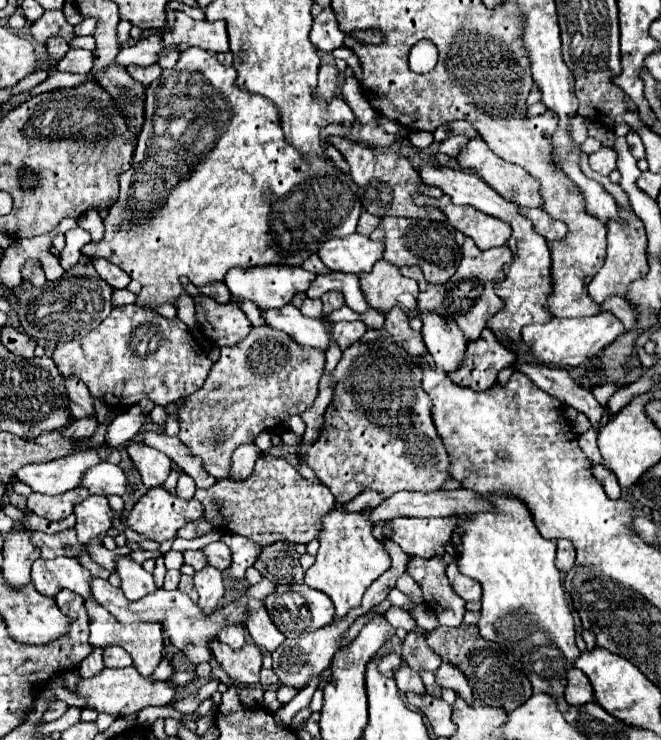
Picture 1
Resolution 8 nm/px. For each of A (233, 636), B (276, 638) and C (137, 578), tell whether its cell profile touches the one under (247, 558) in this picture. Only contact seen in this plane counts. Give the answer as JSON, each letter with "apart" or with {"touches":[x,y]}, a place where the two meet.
{"A":"apart","B":"apart","C":"apart"}

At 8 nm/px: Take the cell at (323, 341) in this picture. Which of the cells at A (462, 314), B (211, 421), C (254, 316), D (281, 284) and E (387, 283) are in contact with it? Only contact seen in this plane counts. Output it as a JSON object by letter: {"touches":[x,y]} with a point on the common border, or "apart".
{"A":"apart","B":{"touches":[294,339]},"C":{"touches":[263,317]},"D":{"touches":[276,308]},"E":"apart"}

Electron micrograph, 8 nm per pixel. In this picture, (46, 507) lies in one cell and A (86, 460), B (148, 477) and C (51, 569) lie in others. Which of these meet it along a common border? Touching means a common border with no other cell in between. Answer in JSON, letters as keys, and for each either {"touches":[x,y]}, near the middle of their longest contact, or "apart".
{"A":{"touches":[55,494]},"B":"apart","C":"apart"}

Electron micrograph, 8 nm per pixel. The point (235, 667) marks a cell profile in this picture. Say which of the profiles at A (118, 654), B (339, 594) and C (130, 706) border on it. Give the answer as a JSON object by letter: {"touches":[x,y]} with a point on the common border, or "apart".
{"A":"apart","B":"apart","C":"apart"}

